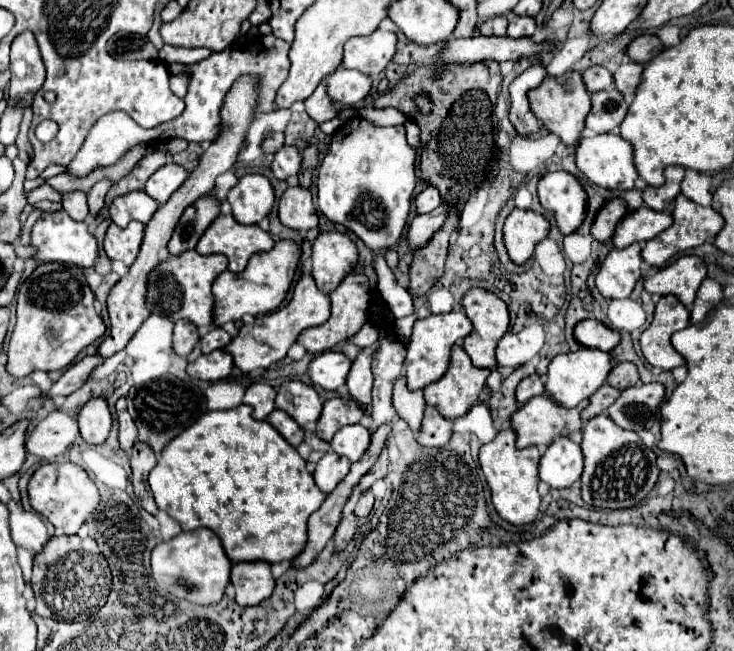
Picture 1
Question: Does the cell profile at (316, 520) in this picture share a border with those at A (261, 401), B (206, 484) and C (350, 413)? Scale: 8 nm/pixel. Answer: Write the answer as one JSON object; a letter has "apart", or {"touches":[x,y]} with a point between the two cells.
{"A":"apart","B":{"touches":[307,529]},"C":"apart"}

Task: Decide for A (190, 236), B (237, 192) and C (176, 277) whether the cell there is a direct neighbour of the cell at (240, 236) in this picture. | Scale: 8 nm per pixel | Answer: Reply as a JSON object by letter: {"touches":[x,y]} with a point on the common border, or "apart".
{"A":{"touches":[206,229]},"B":{"touches":[242,223]},"C":{"touches":[214,253]}}

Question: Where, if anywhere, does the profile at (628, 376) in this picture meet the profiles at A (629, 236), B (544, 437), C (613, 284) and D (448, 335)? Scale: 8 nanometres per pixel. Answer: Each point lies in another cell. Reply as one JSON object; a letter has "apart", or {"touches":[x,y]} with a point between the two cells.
{"A":"apart","B":"apart","C":"apart","D":"apart"}

